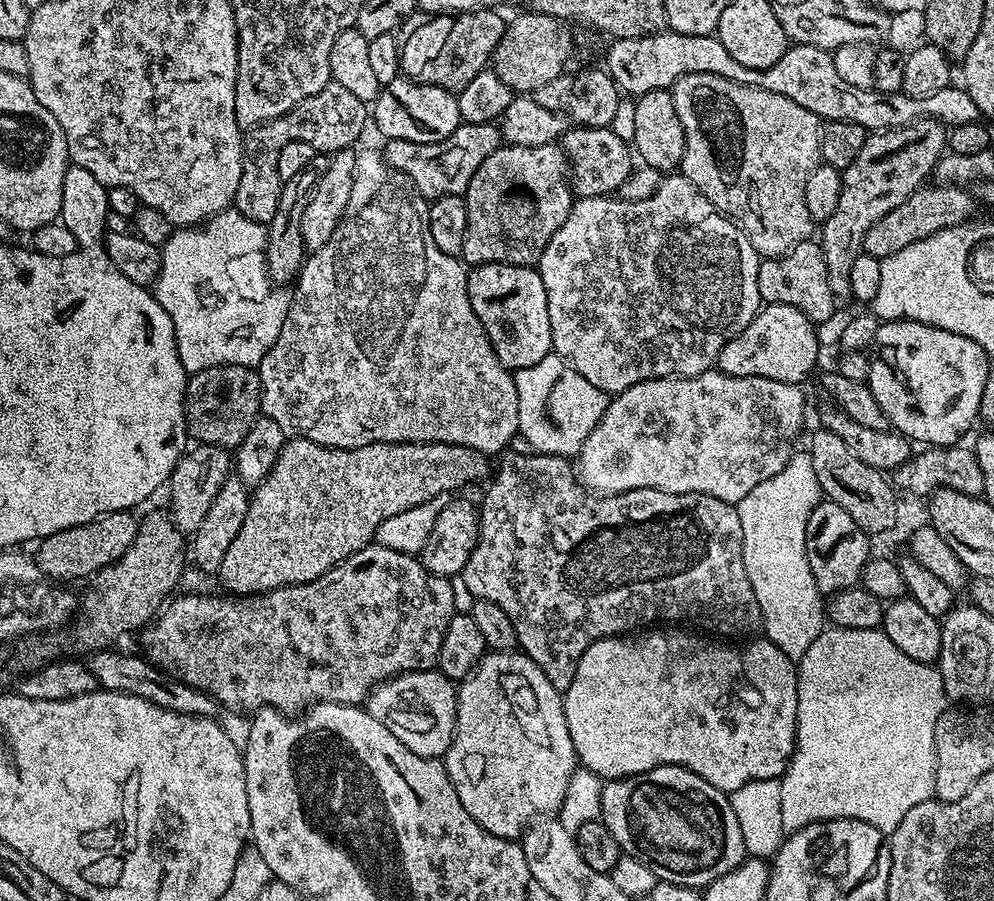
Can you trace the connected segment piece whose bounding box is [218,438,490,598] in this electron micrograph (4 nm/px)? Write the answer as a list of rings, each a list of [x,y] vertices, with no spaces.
[[[292,438],[287,441],[284,445],[284,449],[278,454],[278,458],[274,462],[274,466],[270,470],[268,477],[260,484],[255,485],[254,495],[249,499],[248,509],[246,510],[246,522],[242,522],[242,530],[238,530],[237,536],[234,538],[234,542],[230,542],[230,550],[226,550],[226,558],[222,558],[222,566],[218,573],[218,579],[229,588],[229,593],[235,594],[240,598],[252,598],[257,594],[263,594],[266,592],[273,592],[275,588],[285,588],[291,584],[305,584],[310,582],[314,578],[318,578],[322,574],[326,574],[330,571],[336,564],[340,564],[346,558],[350,558],[350,554],[354,554],[358,550],[362,550],[366,545],[373,543],[376,539],[376,527],[382,522],[386,522],[386,518],[394,518],[394,514],[402,514],[402,510],[410,510],[414,506],[422,506],[422,502],[430,502],[436,496],[444,496],[445,494],[456,494],[459,488],[464,488],[467,484],[472,484],[475,480],[487,481],[490,476],[490,468],[488,472],[488,464],[490,464],[489,457],[485,456],[484,453],[474,450],[473,448],[467,448],[461,444],[367,444],[366,446],[358,446],[357,448],[327,448],[322,446],[318,442],[310,442],[309,440],[301,440],[299,438]]]

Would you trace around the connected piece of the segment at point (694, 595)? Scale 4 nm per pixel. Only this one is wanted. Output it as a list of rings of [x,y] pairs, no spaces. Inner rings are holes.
[[[513,450],[505,451],[503,455],[499,457],[499,460],[501,459],[500,469],[498,469],[497,472],[495,469],[494,475],[491,477],[490,483],[487,485],[489,488],[484,492],[484,501],[479,501],[478,511],[480,513],[480,537],[474,546],[474,550],[470,554],[470,558],[466,562],[462,575],[473,598],[477,600],[485,600],[486,602],[494,602],[494,606],[500,607],[500,609],[508,615],[510,622],[514,622],[517,645],[519,645],[522,649],[524,655],[528,656],[535,664],[538,665],[538,667],[540,667],[542,674],[546,674],[546,678],[550,678],[550,686],[554,686],[554,690],[558,690],[562,694],[566,690],[570,690],[570,682],[574,682],[574,670],[578,670],[578,662],[582,658],[582,654],[586,654],[586,650],[594,642],[604,640],[607,636],[618,636],[621,634],[631,633],[633,630],[639,629],[641,626],[655,625],[652,624],[655,620],[668,620],[664,622],[676,622],[672,620],[689,620],[690,623],[697,624],[697,626],[692,626],[695,626],[697,629],[703,630],[705,633],[711,634],[716,638],[736,638],[732,636],[744,635],[744,637],[747,637],[749,634],[752,634],[747,634],[747,632],[752,632],[755,628],[757,631],[757,629],[761,627],[762,621],[760,619],[758,598],[754,598],[754,586],[750,586],[750,578],[746,578],[746,566],[744,565],[744,559],[742,558],[742,518],[738,518],[738,510],[736,509],[736,505],[722,502],[710,494],[698,494],[697,492],[691,492],[690,494],[674,494],[673,492],[658,490],[657,488],[639,488],[638,490],[630,490],[629,492],[619,492],[613,496],[601,496],[599,494],[589,492],[588,489],[585,488],[579,480],[577,480],[573,465],[569,463],[565,457],[529,454],[527,451],[524,451],[525,453],[512,451]]]

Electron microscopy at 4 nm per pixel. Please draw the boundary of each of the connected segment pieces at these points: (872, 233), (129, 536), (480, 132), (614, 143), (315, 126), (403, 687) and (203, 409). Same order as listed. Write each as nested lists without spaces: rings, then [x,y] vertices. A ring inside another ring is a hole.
[[[960,186],[928,187],[917,188],[910,198],[906,198],[906,202],[902,202],[902,206],[890,210],[890,214],[886,214],[878,222],[874,222],[874,226],[870,226],[864,239],[864,252],[867,255],[883,258],[890,254],[898,254],[898,250],[938,230],[969,223],[977,215],[978,204],[971,191],[963,192],[963,187]]]
[[[131,511],[107,512],[105,516],[96,520],[66,530],[58,530],[58,534],[44,537],[39,541],[37,548],[40,549],[34,552],[39,571],[52,582],[84,579],[87,581],[104,568],[112,567],[118,562],[118,558],[122,558],[122,554],[126,554],[126,550],[130,550],[140,529],[140,520],[132,515]]]
[[[461,123],[442,142],[419,144],[405,140],[388,140],[382,148],[382,155],[390,166],[412,179],[412,184],[426,198],[438,196],[463,196],[474,178],[474,170],[494,154],[502,145],[500,129],[495,123],[466,124]]]
[[[572,126],[560,137],[558,144],[564,150],[570,187],[577,197],[612,196],[619,193],[620,187],[633,172],[633,149],[629,141],[618,138],[618,134],[614,134],[611,128]]]
[[[329,80],[326,86],[322,86],[322,90],[318,90],[318,94],[314,94],[310,98],[306,98],[302,102],[298,102],[298,106],[294,106],[294,110],[290,110],[282,118],[274,118],[268,124],[260,124],[257,128],[249,128],[243,133],[244,137],[244,173],[242,178],[238,178],[238,190],[234,201],[235,211],[241,212],[246,218],[250,218],[254,222],[268,226],[271,225],[274,214],[278,210],[278,202],[282,195],[281,189],[276,188],[256,188],[256,176],[272,176],[276,171],[276,163],[278,162],[278,154],[282,154],[282,146],[286,146],[286,142],[310,142],[314,146],[317,154],[331,154],[333,152],[342,152],[353,147],[352,143],[359,138],[364,132],[364,123],[369,123],[370,108],[365,101],[360,100],[355,94],[350,94],[350,90],[338,86],[338,82]]]
[[[439,670],[403,672],[373,688],[366,701],[366,710],[378,718],[378,722],[382,722],[382,726],[402,742],[402,746],[414,750],[414,754],[440,758],[447,752],[456,729],[457,691],[457,685]]]
[[[219,364],[188,377],[188,389],[184,392],[184,419],[193,441],[235,450],[246,434],[250,434],[261,412],[260,373],[256,368]]]

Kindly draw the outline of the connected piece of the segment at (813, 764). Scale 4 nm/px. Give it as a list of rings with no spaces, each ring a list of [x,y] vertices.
[[[835,626],[825,627],[824,631],[810,642],[810,650],[802,654],[796,669],[798,682],[798,718],[796,719],[796,748],[788,761],[788,769],[779,777],[782,786],[782,830],[791,834],[823,820],[857,820],[877,828],[879,832],[890,834],[906,818],[906,813],[914,810],[918,802],[933,799],[936,791],[936,727],[938,718],[946,711],[944,683],[939,667],[922,662],[914,662],[890,642],[888,635],[880,628],[850,630]]]

